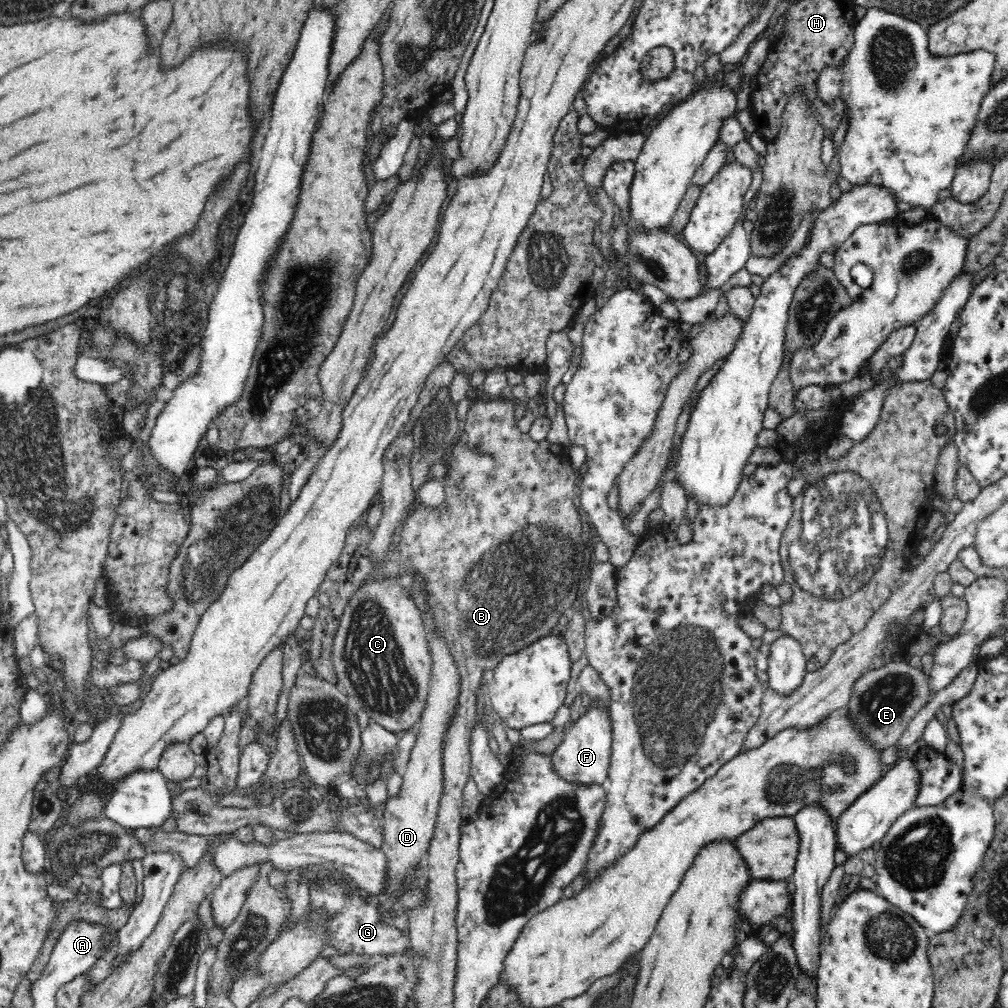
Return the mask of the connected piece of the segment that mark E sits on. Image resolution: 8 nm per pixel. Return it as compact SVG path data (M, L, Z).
M906 662L886 665L884 671L869 672L854 684L854 692L849 697L849 709L857 716L862 732L886 749L898 744L899 738L909 729L917 712L934 696L936 690L931 685L931 675L921 668Z

